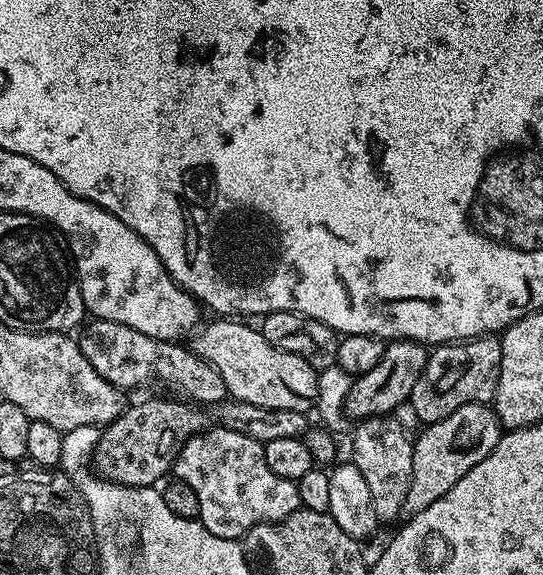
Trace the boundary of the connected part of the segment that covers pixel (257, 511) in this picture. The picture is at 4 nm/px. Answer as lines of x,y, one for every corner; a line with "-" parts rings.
209,426
205,431
192,436
177,456
175,476
176,479
187,482
191,490
195,490
195,495
199,498
201,525
219,538
240,541
255,526
279,522
301,507
297,481
279,478
279,474
267,467
265,445
230,428

